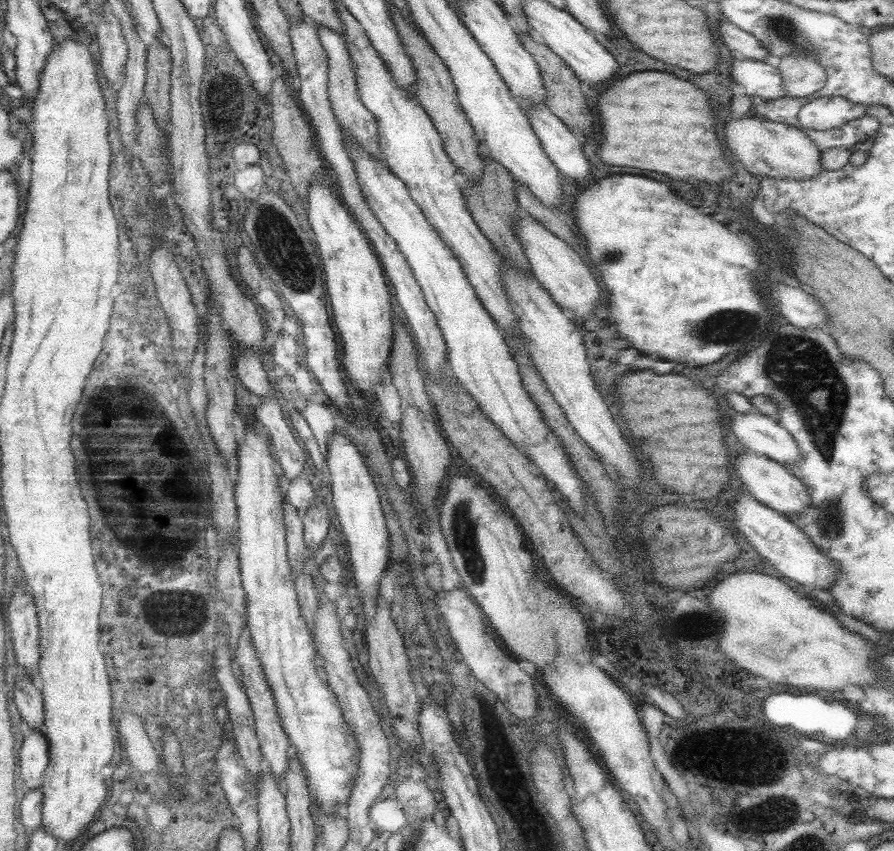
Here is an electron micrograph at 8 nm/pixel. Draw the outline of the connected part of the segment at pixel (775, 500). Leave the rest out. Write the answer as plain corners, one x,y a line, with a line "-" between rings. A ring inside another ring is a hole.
749,452
738,454
734,461
732,472
745,486
745,492
763,506
788,517
809,506
809,493
805,485
797,477
792,476
785,466

